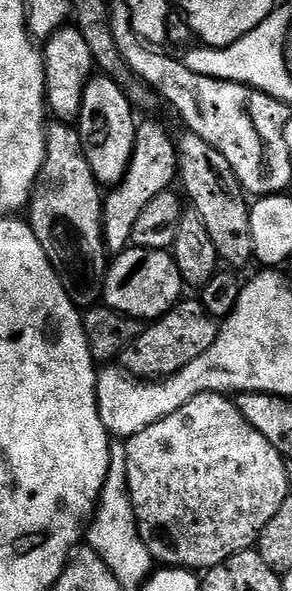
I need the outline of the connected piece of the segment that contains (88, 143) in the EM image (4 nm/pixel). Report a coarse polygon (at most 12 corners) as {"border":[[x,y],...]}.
{"border":[[109,76],[84,87],[78,127],[101,186],[130,166],[137,123]]}

